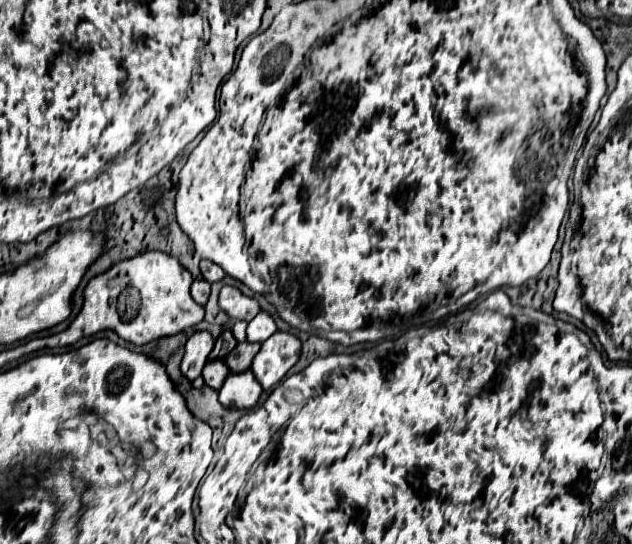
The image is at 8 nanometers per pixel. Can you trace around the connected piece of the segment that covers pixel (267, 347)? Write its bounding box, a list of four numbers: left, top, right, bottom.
[251,332,301,390]

